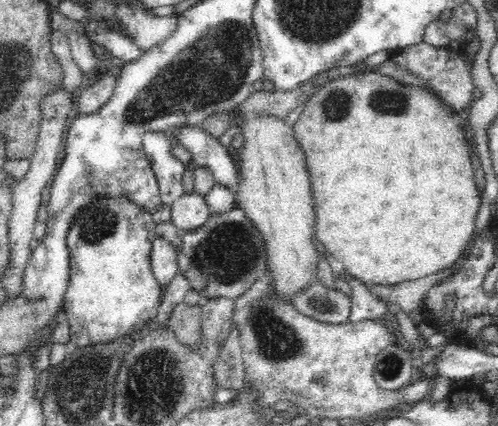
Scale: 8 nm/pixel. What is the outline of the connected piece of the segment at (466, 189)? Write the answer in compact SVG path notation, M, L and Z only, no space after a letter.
M367 70L331 80L314 92L304 103L304 110L293 124L293 131L296 141L302 149L301 152L305 155L305 166L307 166L309 172L309 182L311 182L309 186L311 186L316 212L315 236L319 242L324 244L330 255L342 261L342 265L348 273L354 278L360 279L367 286L372 284L398 284L398 282L404 282L404 280L416 280L416 278L436 274L456 263L460 257L469 251L470 243L473 240L476 214L478 214L478 208L482 204L482 196L480 196L480 190L474 184L474 168L472 168L470 162L472 157L470 156L469 144L465 140L464 129L460 125L460 122L462 122L460 114L446 114L444 108L440 105L440 101L432 93L424 91L420 87L407 85L390 76Z

